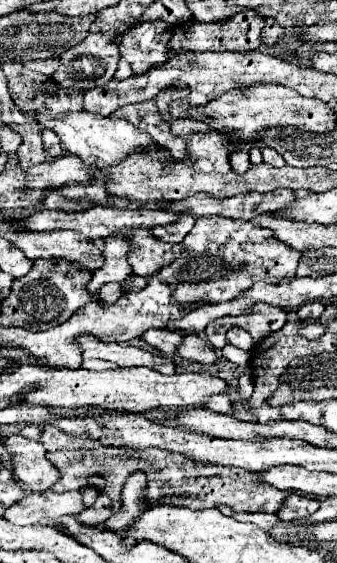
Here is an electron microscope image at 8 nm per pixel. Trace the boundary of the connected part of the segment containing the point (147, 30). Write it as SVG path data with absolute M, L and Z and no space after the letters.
M146 21L121 34L121 56L131 64L133 74L143 74L147 68L169 60L167 42L173 25L163 21Z

